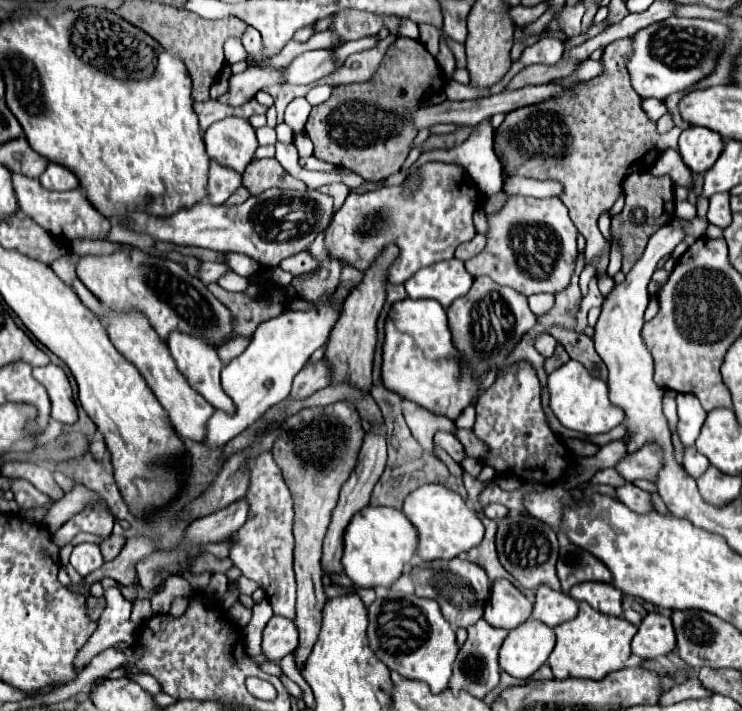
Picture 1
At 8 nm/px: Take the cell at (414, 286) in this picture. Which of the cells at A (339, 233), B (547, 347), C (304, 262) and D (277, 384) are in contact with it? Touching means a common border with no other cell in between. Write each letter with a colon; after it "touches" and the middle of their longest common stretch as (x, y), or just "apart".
A: touches (427, 265)
B: apart
C: apart
D: apart

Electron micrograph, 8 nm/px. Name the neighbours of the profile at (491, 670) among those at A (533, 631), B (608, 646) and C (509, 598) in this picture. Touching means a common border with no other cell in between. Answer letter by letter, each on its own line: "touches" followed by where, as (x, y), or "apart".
A: touches (499, 651)
B: apart
C: touches (493, 625)

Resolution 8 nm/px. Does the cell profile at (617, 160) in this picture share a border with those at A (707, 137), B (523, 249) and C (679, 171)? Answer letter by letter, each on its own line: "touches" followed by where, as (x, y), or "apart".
A: touches (677, 140)
B: touches (569, 215)
C: touches (661, 155)

